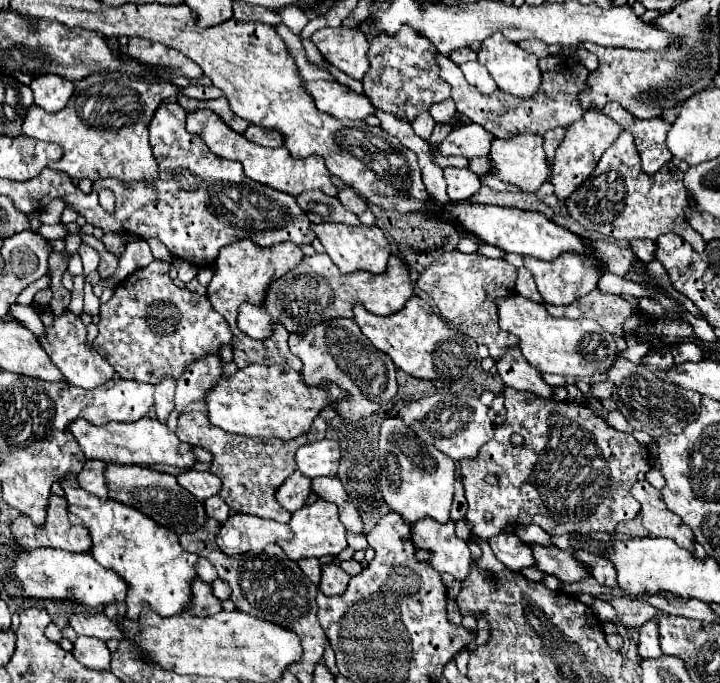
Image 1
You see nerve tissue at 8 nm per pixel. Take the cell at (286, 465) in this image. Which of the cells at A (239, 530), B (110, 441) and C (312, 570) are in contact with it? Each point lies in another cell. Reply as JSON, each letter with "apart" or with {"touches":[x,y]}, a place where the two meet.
{"A":{"touches":[262,517]},"B":{"touches":[183,441]},"C":"apart"}

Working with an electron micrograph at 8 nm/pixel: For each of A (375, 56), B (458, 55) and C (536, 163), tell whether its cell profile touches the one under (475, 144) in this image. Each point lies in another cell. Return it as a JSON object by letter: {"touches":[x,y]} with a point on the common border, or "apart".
{"A":"apart","B":"apart","C":{"touches":[490,147]}}

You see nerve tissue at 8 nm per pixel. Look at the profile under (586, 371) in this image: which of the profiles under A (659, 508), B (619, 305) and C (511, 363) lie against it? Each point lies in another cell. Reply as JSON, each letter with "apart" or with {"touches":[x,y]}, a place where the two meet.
{"A":"apart","B":{"touches":[579,318]},"C":{"touches":[527,362]}}

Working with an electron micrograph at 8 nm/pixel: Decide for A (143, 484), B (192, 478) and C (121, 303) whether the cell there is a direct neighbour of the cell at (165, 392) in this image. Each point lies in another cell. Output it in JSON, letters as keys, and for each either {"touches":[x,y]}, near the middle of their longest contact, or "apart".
{"A":"apart","B":"apart","C":{"touches":[163,376]}}

